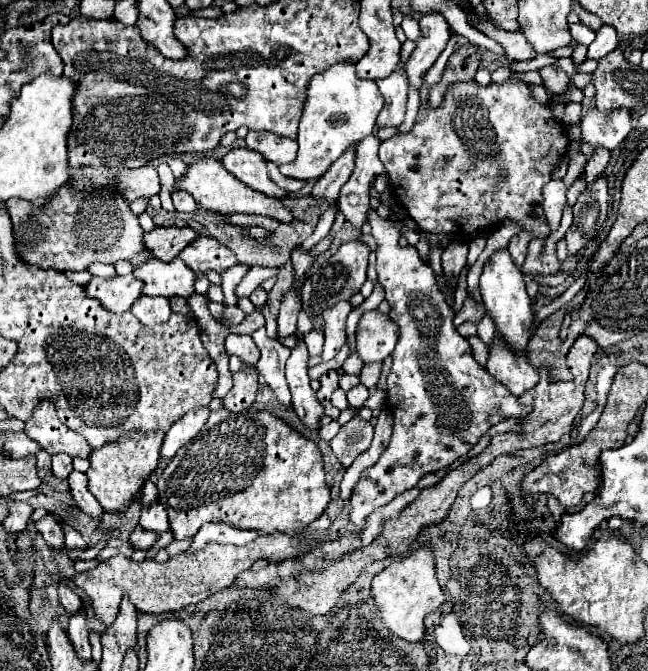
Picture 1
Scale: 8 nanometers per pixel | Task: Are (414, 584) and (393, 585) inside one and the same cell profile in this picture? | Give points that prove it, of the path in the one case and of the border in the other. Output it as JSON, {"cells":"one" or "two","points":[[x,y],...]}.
{"cells":"one","points":[[404,586]]}

